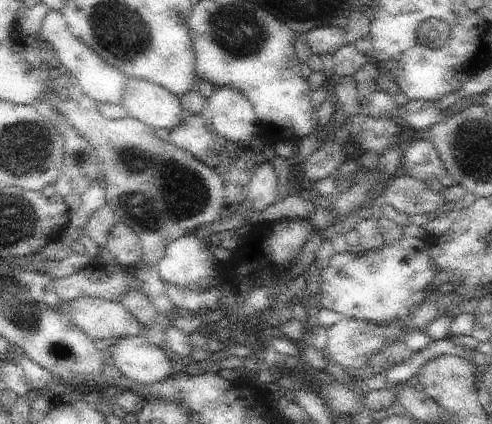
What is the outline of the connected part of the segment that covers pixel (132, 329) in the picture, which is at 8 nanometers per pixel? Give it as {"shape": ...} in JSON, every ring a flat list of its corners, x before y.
{"shape":[[80,297,70,303,69,313,71,321,92,340,112,338,112,336,117,340,122,337,135,337,145,332,142,324,128,312,120,301,109,301,98,297]]}

